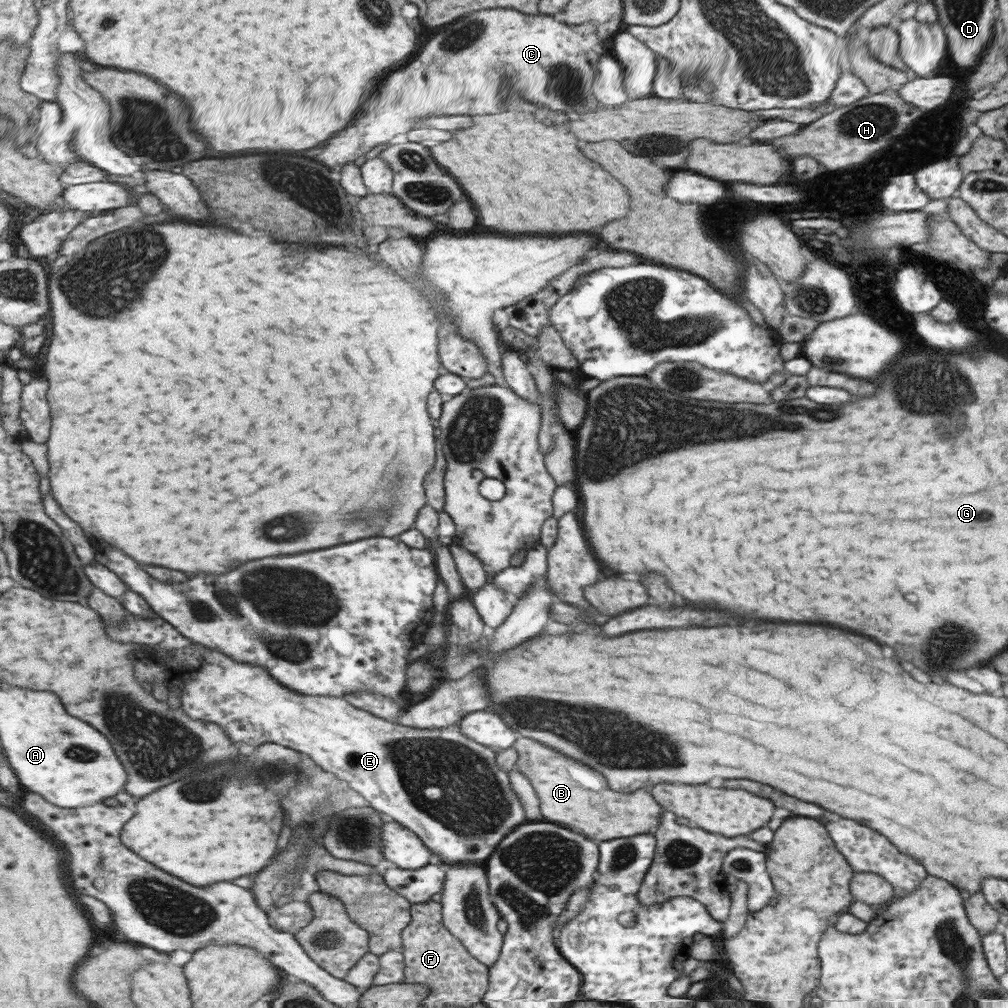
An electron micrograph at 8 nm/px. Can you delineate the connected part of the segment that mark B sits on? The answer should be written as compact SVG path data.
M516 737L512 748L517 751L514 768L529 778L545 820L565 824L567 828L573 828L573 832L585 832L589 840L597 842L650 834L659 826L659 806L645 790L639 788L629 794L613 792L599 772L533 739Z

